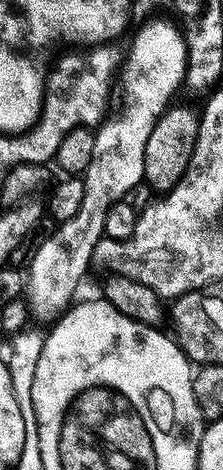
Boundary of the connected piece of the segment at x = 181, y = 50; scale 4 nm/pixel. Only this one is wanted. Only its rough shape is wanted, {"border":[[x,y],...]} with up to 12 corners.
{"border":[[138,25],[122,61],[128,108],[98,125],[85,198],[25,272],[32,321],[59,319],[144,183],[145,142],[184,83],[187,43]]}

